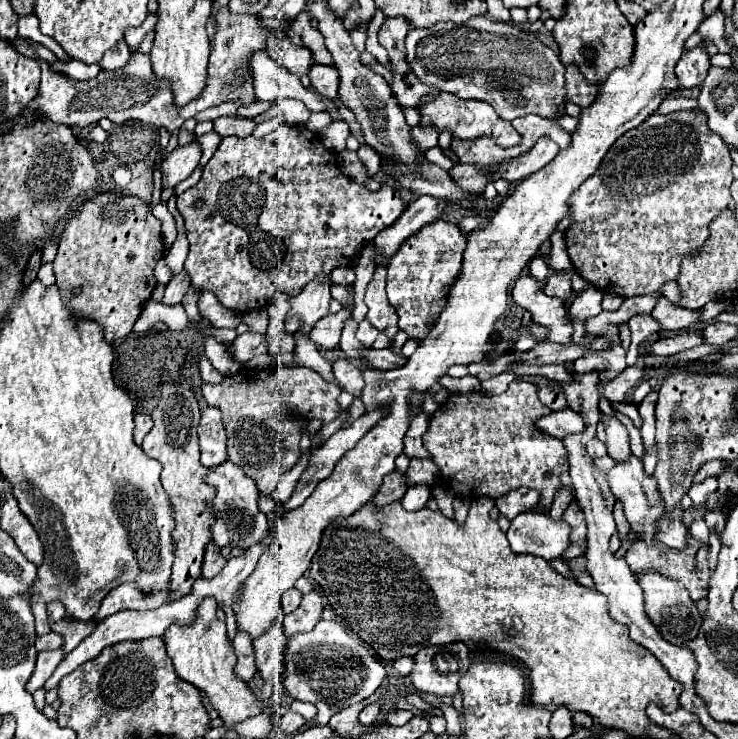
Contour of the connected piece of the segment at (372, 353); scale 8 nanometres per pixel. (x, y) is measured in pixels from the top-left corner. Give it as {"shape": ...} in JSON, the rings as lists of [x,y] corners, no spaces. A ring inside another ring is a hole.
{"shape":[[[363,349],[361,351],[361,359],[373,367],[373,369],[395,369],[395,367],[401,367],[407,359],[401,355],[401,353],[393,353],[391,349]]]}

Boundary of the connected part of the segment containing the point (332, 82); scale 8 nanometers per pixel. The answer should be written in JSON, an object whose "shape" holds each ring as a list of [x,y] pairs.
{"shape":[[[313,63],[311,71],[307,75],[311,79],[311,87],[317,93],[321,93],[323,97],[333,99],[337,95],[337,89],[339,89],[339,73],[337,73],[337,69]]]}

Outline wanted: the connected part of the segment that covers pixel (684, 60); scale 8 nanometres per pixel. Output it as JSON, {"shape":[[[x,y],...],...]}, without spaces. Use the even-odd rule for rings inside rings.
{"shape":[[[701,47],[683,53],[677,67],[675,67],[675,75],[679,77],[679,85],[683,85],[687,89],[699,87],[707,75],[709,65],[711,65],[709,55]]]}

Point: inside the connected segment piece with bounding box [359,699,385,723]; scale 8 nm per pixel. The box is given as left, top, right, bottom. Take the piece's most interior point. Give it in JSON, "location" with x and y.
{"location":[371,712]}

